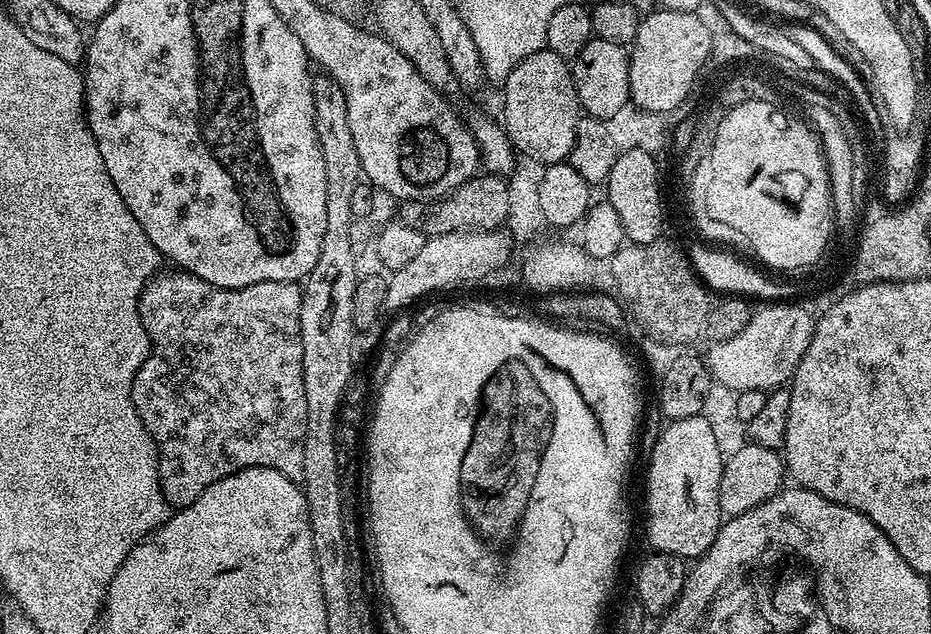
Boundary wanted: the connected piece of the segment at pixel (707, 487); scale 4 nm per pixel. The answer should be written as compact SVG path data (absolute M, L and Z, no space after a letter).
M702 415L673 420L663 426L665 428L661 430L660 437L652 444L652 457L646 461L646 467L654 473L651 478L654 483L648 487L648 495L651 498L651 547L655 551L668 548L675 555L686 554L692 559L706 554L706 550L710 550L710 546L716 541L722 523L720 479L726 457L719 452L714 433Z

